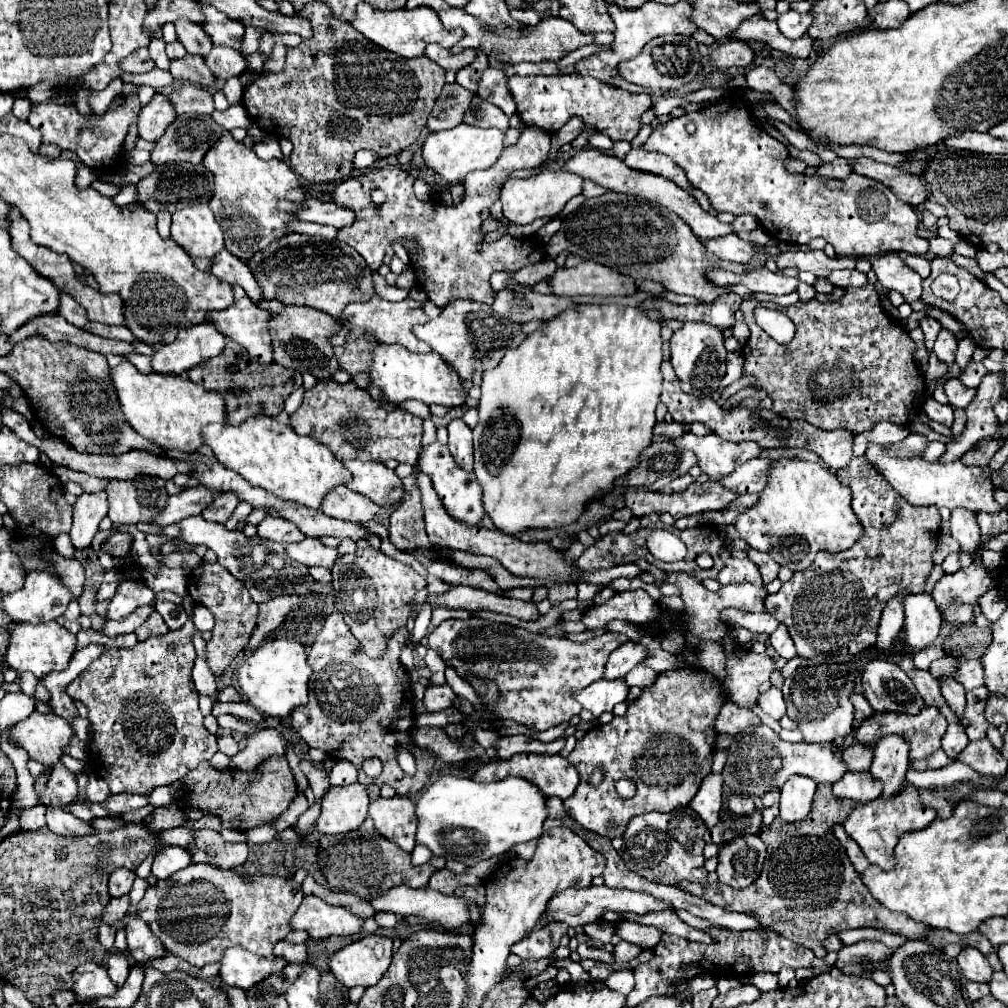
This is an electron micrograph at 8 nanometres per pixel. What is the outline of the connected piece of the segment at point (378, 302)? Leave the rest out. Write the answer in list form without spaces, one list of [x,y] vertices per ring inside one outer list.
[[[371,297],[367,303],[351,303],[345,307],[345,325],[343,329],[333,337],[333,345],[345,345],[351,329],[355,327],[365,327],[369,329],[381,343],[397,343],[409,351],[415,351],[415,353],[429,353],[431,347],[423,341],[417,341],[417,337],[413,335],[413,327],[415,325],[423,325],[427,323],[427,315],[423,311],[423,305],[419,301],[413,301],[413,299],[405,299],[405,301],[399,301],[399,303],[391,303],[387,299],[381,299],[381,297]]]

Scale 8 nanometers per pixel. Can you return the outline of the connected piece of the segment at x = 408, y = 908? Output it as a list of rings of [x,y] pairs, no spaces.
[[[401,885],[401,887],[393,887],[393,891],[387,891],[377,899],[371,899],[371,905],[377,911],[389,911],[401,917],[419,915],[439,921],[445,927],[461,927],[469,923],[467,907],[471,903],[455,895],[445,897],[431,887],[411,889]]]

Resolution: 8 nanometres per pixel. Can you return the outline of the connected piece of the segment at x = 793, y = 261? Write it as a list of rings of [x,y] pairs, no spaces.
[[[785,251],[775,257],[779,269],[797,267],[799,271],[811,271],[817,277],[829,277],[835,269],[855,269],[851,257],[827,257],[823,251]]]

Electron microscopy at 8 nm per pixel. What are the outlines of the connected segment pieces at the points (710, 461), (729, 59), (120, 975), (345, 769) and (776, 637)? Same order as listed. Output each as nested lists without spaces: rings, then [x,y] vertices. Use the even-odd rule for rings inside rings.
[[[685,433],[681,439],[673,439],[673,443],[675,447],[693,451],[699,459],[701,471],[717,481],[731,475],[737,465],[761,455],[761,447],[753,441],[731,443],[717,435],[699,437],[695,433]]]
[[[727,39],[717,45],[711,53],[711,67],[717,69],[731,69],[731,67],[749,67],[755,59],[755,51],[749,43],[741,39]]]
[[[123,953],[109,955],[109,959],[107,959],[107,971],[109,971],[109,977],[113,979],[115,985],[121,987],[125,983],[125,979],[129,975],[129,969],[131,969],[131,961],[129,961],[127,955],[123,955]]]
[[[335,761],[331,773],[329,773],[329,785],[349,785],[357,781],[357,769],[349,765],[347,761]]]
[[[779,625],[777,631],[769,637],[769,641],[771,641],[771,647],[777,651],[779,657],[785,657],[785,659],[793,659],[793,657],[797,657],[793,639],[791,639],[791,635],[789,635],[789,631],[787,631],[785,625]]]

